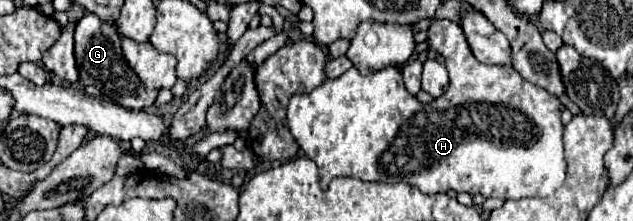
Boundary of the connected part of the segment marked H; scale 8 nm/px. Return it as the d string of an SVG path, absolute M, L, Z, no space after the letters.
M435 21L428 29L429 49L436 50L443 59L445 67L449 73L449 87L439 99L433 99L431 103L423 105L419 103L411 93L407 93L403 81L401 81L401 71L395 67L377 71L373 75L361 75L355 67L349 69L349 73L337 77L337 79L327 79L321 87L313 89L311 93L301 93L293 95L287 107L287 125L293 135L293 139L299 143L299 147L305 151L309 159L313 159L319 167L319 177L321 177L321 189L329 189L329 181L333 177L357 177L361 181L375 181L375 183L409 183L417 187L421 193L435 195L435 193L447 193L447 191L457 191L457 193L469 193L469 195L483 195L483 197L499 197L503 201L507 199L525 199L525 197L549 197L553 195L565 181L567 173L567 159L565 159L565 149L563 149L563 123L561 123L561 111L559 111L559 101L555 95L547 93L545 89L525 81L511 65L485 65L479 63L463 35L463 29L453 23L453 21Z

